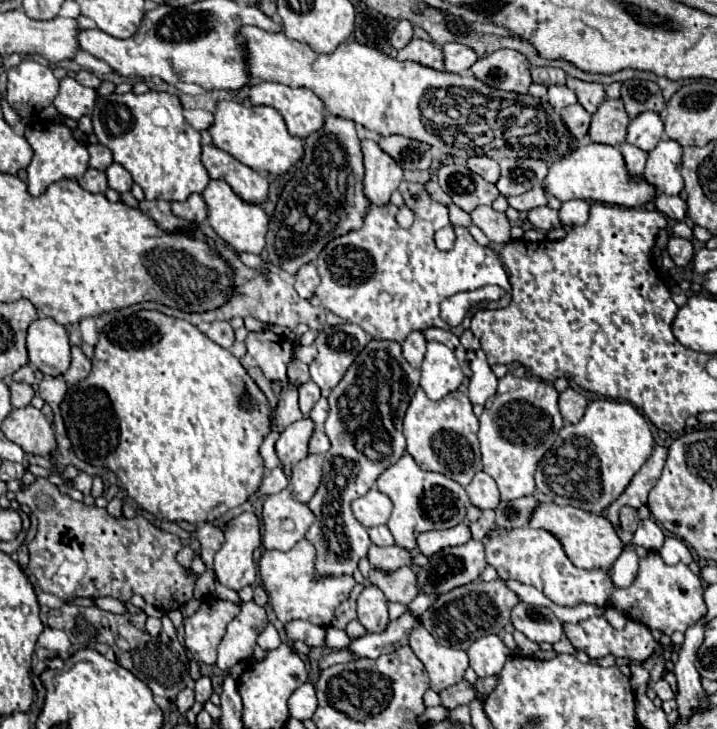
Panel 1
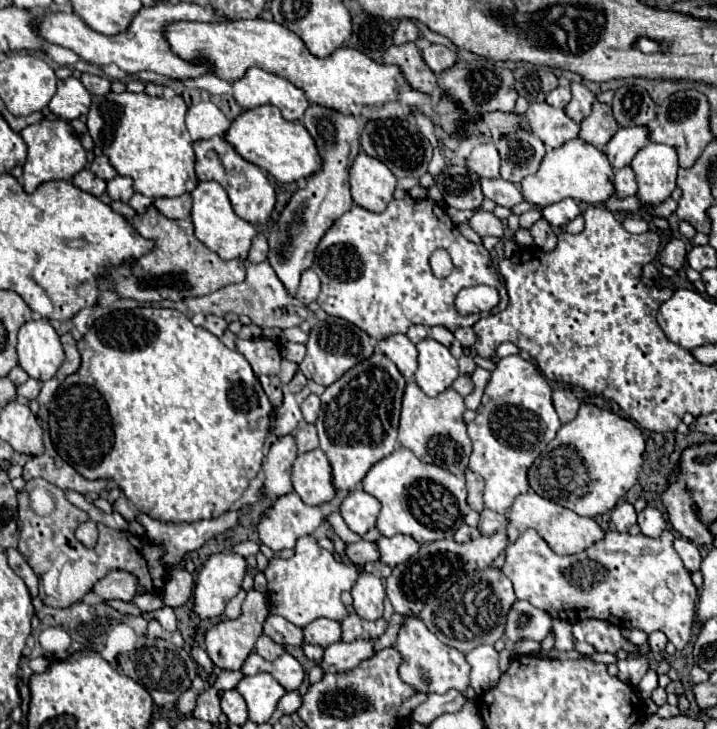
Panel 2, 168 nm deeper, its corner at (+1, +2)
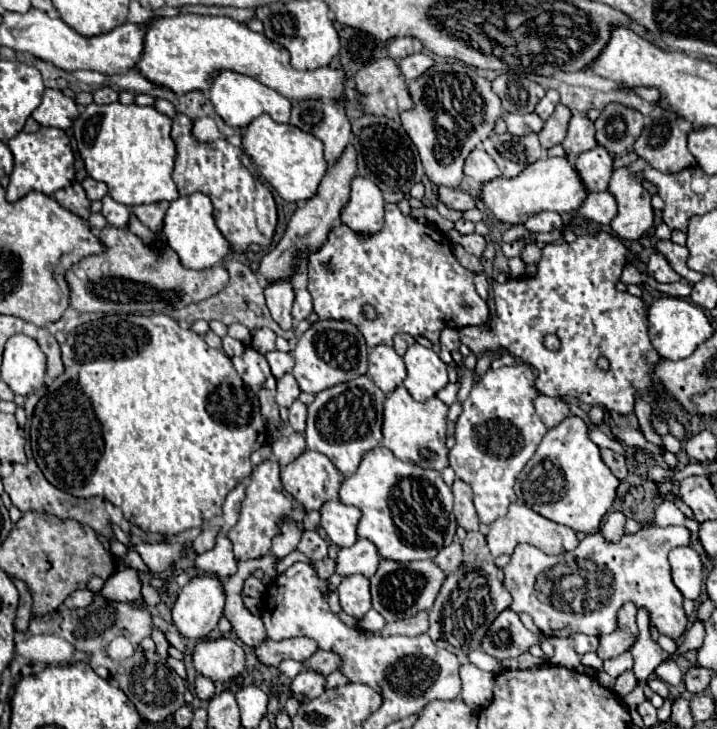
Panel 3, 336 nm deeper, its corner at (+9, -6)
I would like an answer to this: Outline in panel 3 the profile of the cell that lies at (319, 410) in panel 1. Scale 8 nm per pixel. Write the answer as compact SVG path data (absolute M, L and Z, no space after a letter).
M294 400L294 404L288 408L288 422L292 430L300 434L306 430L306 406L300 400Z

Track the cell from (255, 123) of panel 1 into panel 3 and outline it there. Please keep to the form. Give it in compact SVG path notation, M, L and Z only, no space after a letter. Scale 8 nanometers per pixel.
M262 114L242 130L242 148L258 166L260 176L288 202L310 200L328 168L322 154L322 142L316 136L306 134L292 124L278 124L268 118L268 114Z

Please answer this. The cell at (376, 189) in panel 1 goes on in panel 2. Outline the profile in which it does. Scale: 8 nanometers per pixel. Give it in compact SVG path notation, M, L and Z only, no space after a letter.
M360 152L350 170L352 198L370 212L382 212L396 190L396 176L380 160Z

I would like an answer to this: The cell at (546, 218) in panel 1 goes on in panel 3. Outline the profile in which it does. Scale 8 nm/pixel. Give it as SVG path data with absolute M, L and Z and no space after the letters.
M528 244L528 246L522 250L522 262L524 262L526 266L538 264L538 262L540 262L540 246L538 246L538 244Z

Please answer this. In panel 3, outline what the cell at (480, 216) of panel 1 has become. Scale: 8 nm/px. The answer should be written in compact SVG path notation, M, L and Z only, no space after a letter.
M452 230L452 232L448 232L448 236L450 236L450 240L452 242L456 242L456 244L460 244L466 252L470 252L470 254L474 254L474 256L482 256L482 252L484 252L484 246L486 246L486 240L482 238L482 236L478 236L478 234L468 234L468 236L460 236L456 230Z

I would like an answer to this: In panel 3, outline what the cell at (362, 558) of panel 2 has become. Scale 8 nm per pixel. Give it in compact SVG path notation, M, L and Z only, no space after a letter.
M322 558L322 560L310 562L310 564L312 564L312 568L316 570L316 574L320 578L328 578L328 576L334 574L334 562L332 562L332 558Z

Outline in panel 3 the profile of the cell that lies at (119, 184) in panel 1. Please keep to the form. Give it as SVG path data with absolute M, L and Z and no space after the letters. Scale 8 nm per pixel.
M106 196L102 200L102 214L108 220L108 224L114 226L114 228L126 228L128 226L128 220L130 220L128 206L112 200L110 196Z

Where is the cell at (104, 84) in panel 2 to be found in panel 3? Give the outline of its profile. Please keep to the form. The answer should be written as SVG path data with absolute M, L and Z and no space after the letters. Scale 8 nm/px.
M100 88L94 92L94 102L96 104L112 104L112 102L118 102L118 92L112 90L112 88Z

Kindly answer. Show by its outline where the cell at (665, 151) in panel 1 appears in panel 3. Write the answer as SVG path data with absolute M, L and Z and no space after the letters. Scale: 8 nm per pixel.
M628 168L612 172L608 192L614 196L618 206L618 214L610 222L612 232L622 240L638 240L654 222L650 192L634 180Z

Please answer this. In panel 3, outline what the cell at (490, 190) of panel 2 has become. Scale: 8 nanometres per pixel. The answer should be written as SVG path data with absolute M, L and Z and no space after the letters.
M440 186L436 190L436 198L440 202L444 202L448 208L458 210L458 212L464 212L464 210L470 210L476 206L476 200L470 194L466 194L464 190L452 190L452 188Z

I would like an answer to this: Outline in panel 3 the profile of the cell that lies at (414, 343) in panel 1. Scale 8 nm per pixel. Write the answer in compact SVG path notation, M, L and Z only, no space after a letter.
M376 346L368 358L368 376L370 380L388 396L396 390L406 378L404 360L392 350L392 346Z

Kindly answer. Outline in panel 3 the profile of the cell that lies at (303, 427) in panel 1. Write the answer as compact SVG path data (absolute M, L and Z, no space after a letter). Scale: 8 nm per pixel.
M266 460L258 466L258 472L252 472L250 486L246 488L246 498L240 504L238 522L226 534L234 546L234 558L238 562L244 562L244 560L266 556L270 552L272 538L280 534L280 524L290 516L292 516L292 502L282 494L280 466L278 462Z

